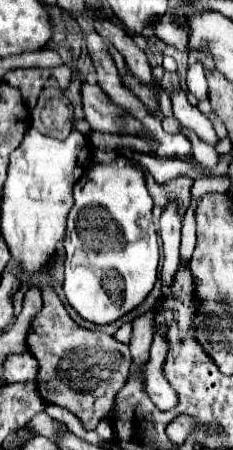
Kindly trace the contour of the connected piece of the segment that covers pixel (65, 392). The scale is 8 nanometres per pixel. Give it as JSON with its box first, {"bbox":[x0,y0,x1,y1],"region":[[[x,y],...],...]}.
{"bbox":[26,286,132,430],"region":[[[50,286],[42,292],[42,302],[44,306],[32,320],[26,336],[28,350],[38,362],[38,394],[44,402],[62,406],[76,414],[86,430],[94,430],[110,412],[114,396],[130,376],[132,358],[128,346],[98,330],[92,332],[78,326]]]}

